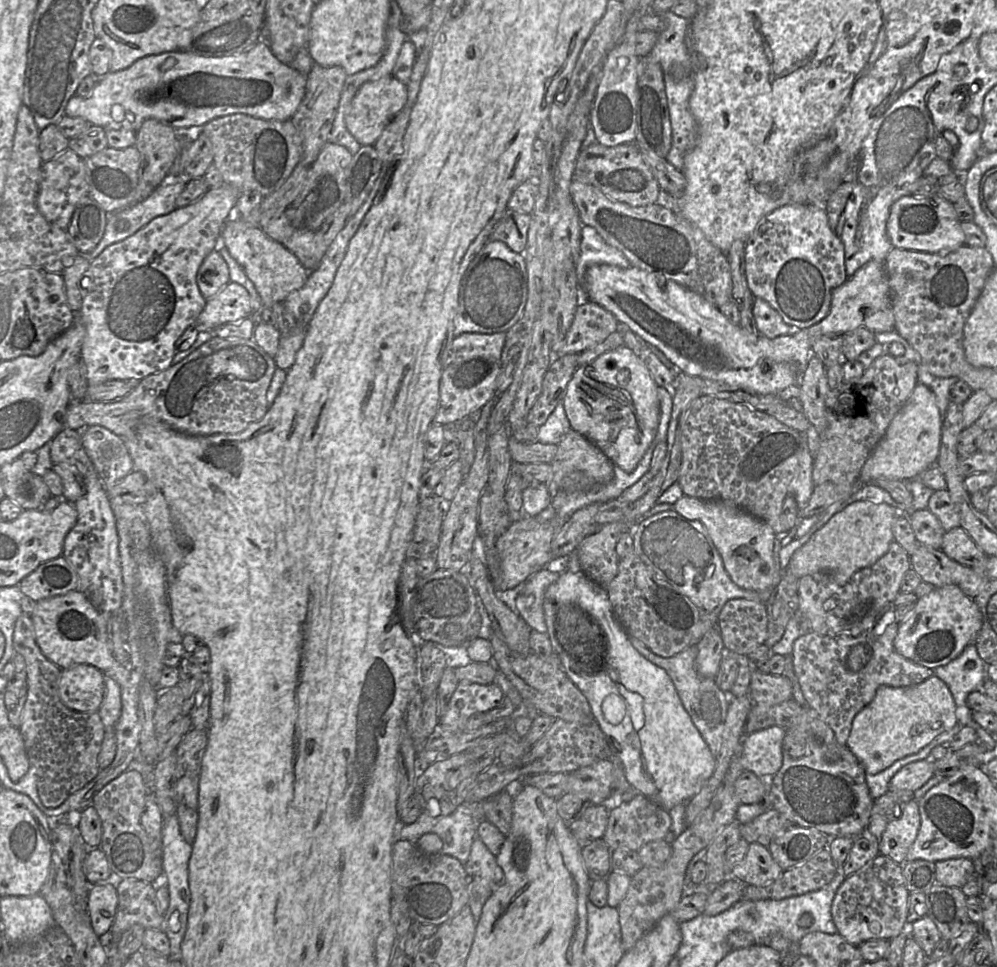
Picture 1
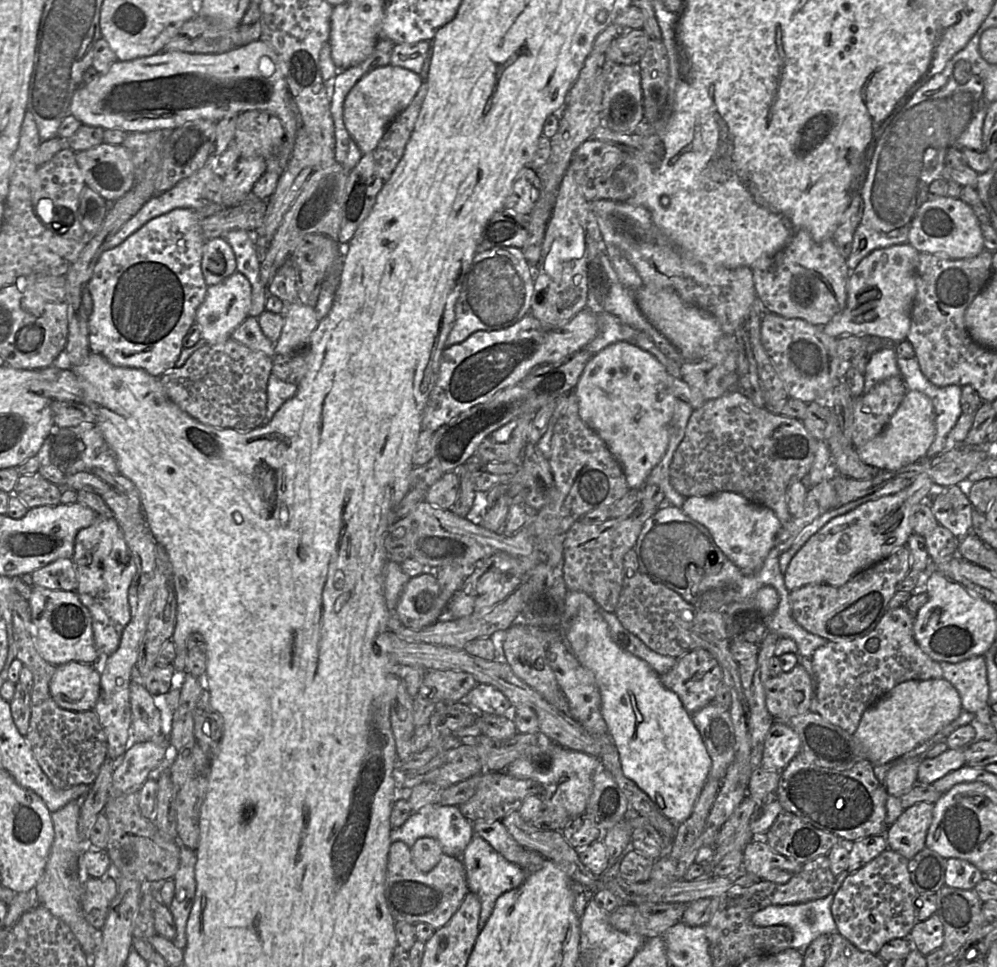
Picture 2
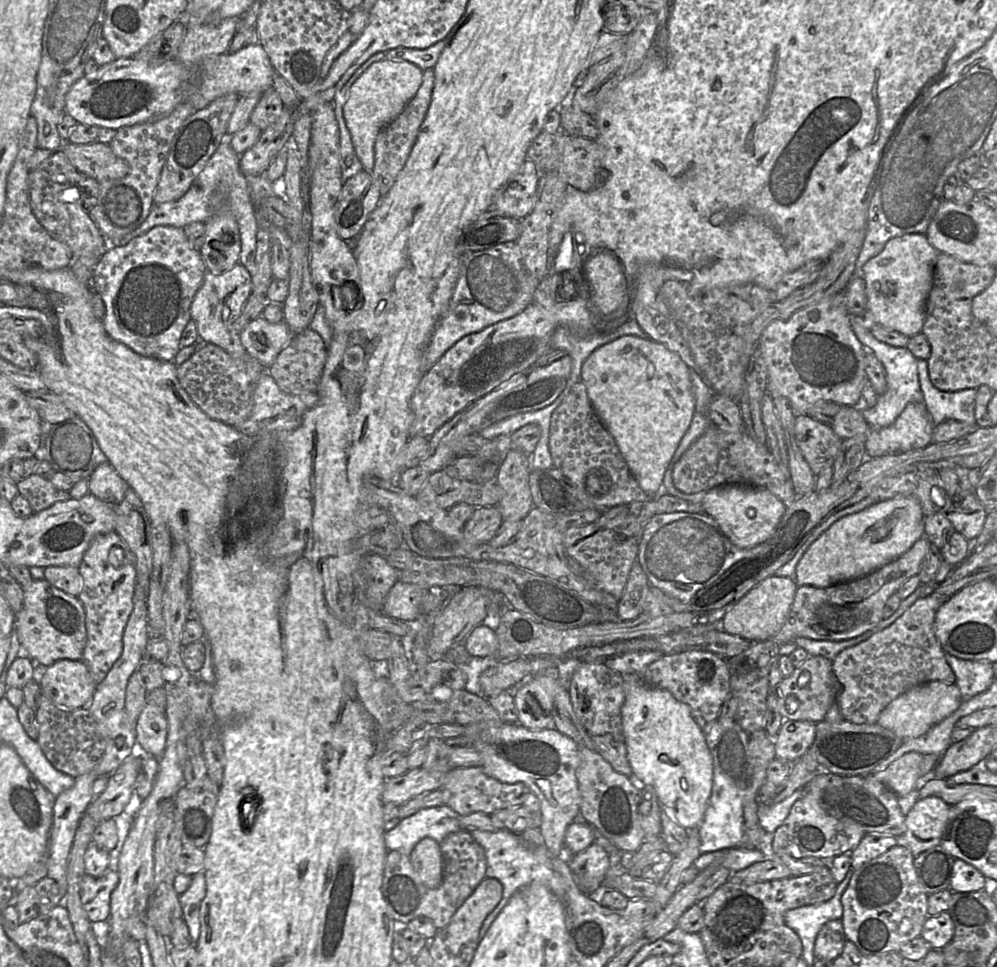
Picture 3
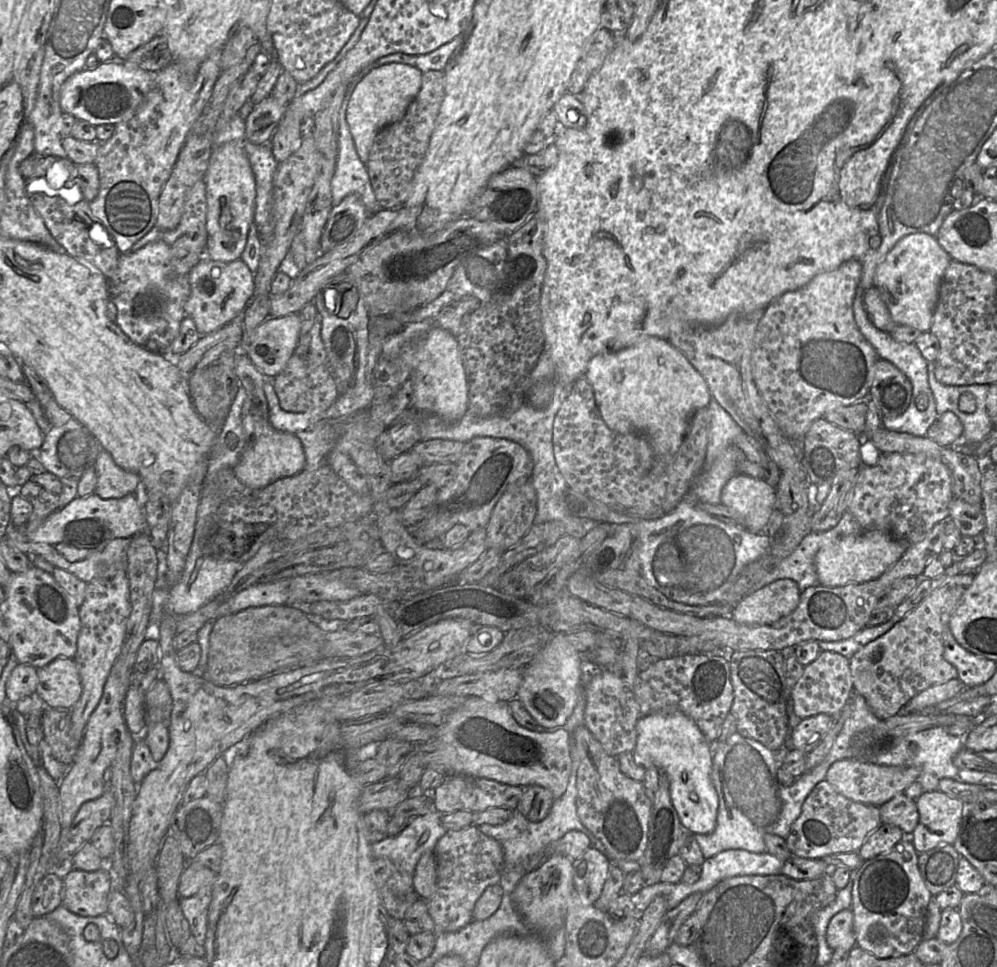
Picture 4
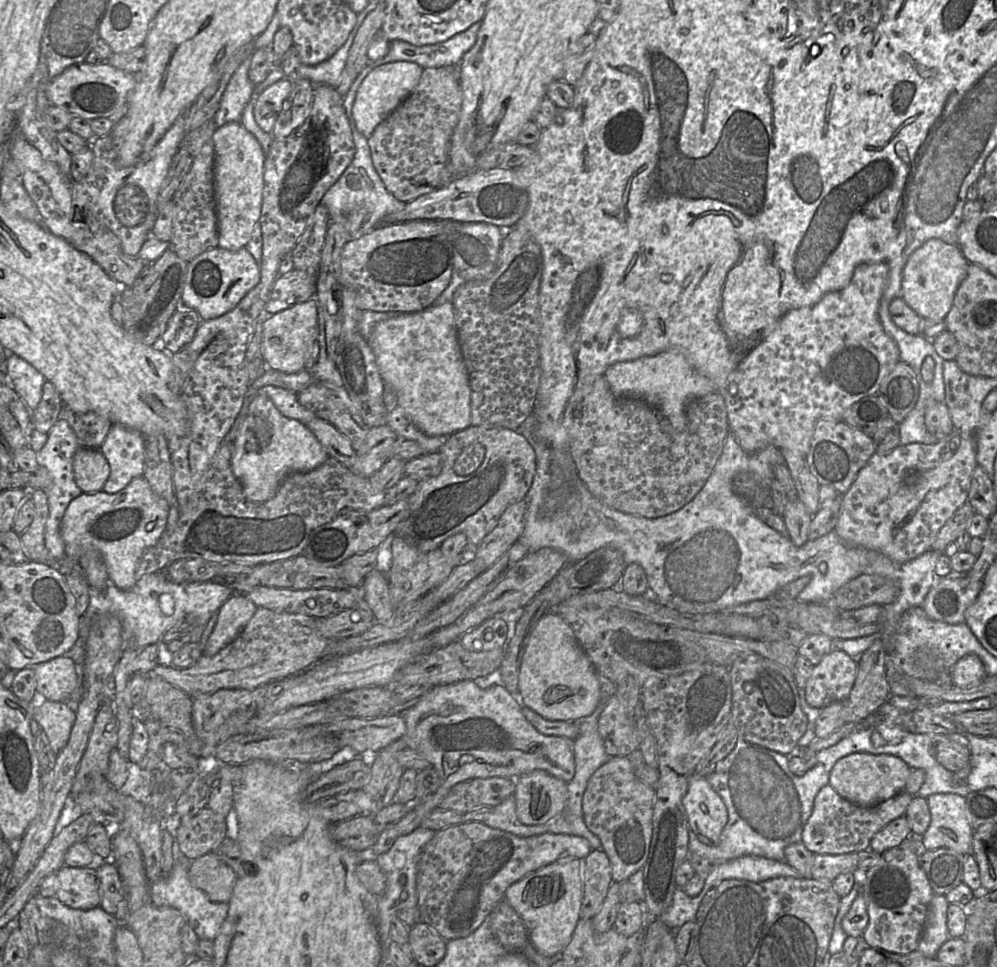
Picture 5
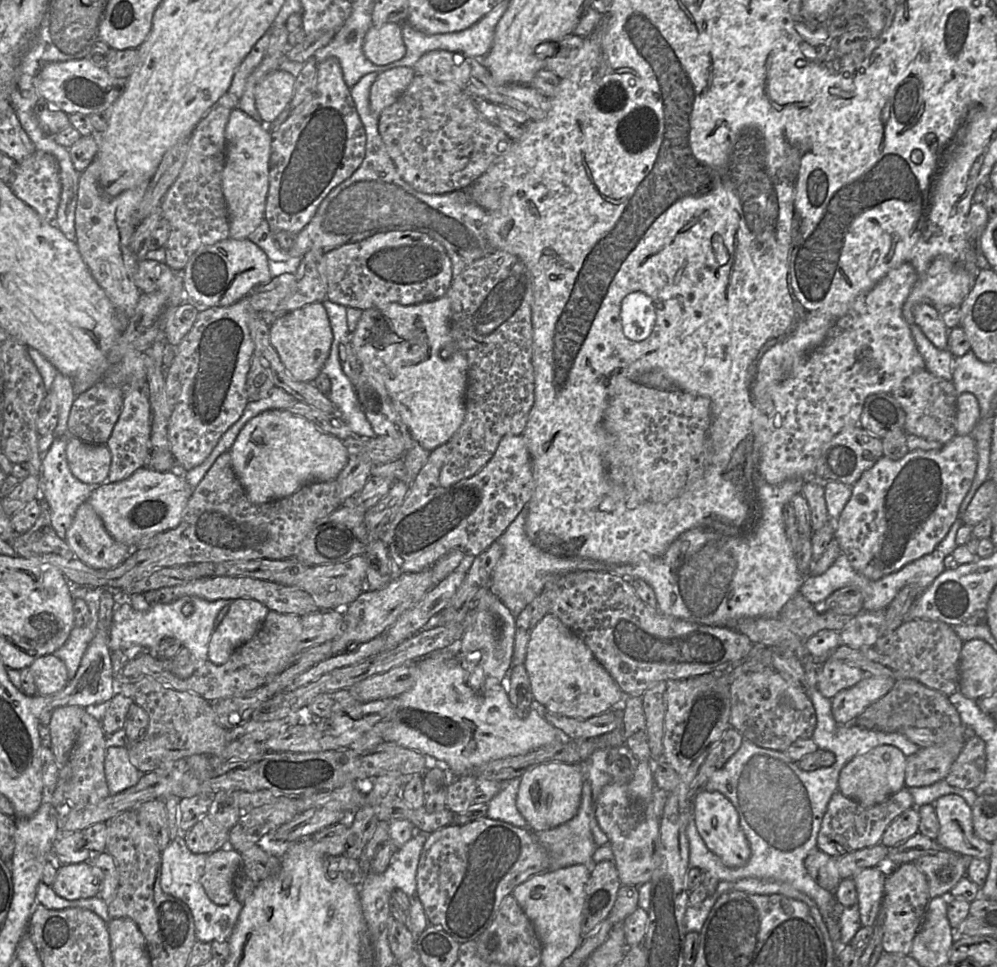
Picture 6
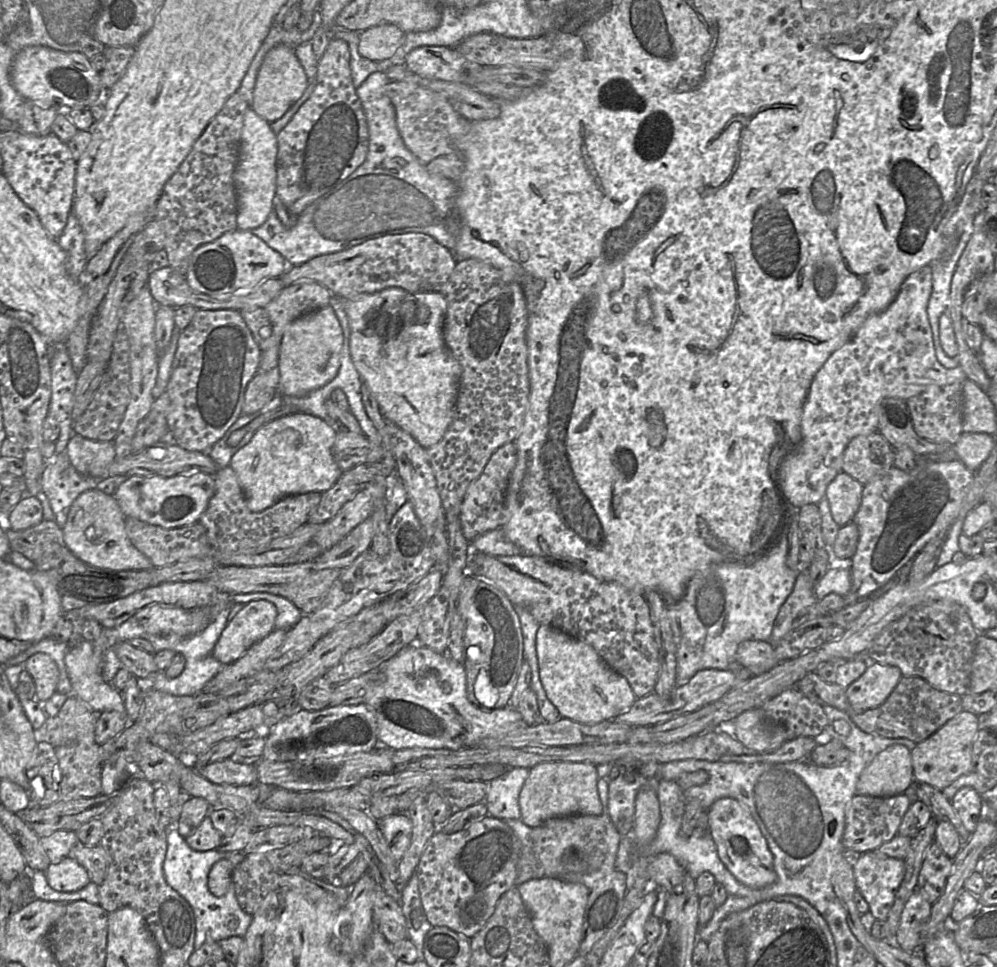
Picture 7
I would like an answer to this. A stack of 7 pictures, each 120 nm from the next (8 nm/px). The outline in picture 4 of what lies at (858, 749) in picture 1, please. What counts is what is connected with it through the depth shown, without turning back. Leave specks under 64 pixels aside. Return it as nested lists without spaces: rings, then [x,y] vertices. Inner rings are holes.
[[[959,678],[933,685],[911,698],[898,714],[921,712],[930,706],[956,697],[963,689],[964,684]]]

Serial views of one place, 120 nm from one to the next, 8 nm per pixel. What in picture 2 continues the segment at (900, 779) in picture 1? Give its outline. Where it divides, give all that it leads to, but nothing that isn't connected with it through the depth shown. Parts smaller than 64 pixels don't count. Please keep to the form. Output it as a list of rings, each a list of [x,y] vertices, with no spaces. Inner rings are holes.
[[[948,748],[935,758],[922,759],[918,767],[917,783],[932,784],[963,766],[965,766],[964,748]]]

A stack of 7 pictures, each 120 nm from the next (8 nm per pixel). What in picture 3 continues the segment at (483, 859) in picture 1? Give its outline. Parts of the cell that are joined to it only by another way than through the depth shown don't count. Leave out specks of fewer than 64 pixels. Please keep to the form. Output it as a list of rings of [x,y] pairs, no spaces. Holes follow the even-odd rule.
[[[540,828],[514,833],[506,829],[496,831],[471,831],[472,837],[484,849],[487,868],[486,878],[497,879],[502,884],[502,898],[494,910],[483,921],[479,931],[479,942],[484,938],[493,921],[518,890],[532,883],[538,883],[550,890],[562,903],[566,922],[566,891],[563,882],[550,867],[550,852],[545,845]]]

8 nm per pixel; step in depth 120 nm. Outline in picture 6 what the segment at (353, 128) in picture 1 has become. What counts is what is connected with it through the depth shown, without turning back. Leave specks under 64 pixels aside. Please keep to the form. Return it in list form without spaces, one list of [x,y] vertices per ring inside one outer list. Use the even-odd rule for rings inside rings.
[[[396,67],[379,73],[370,90],[371,111],[380,116],[408,88],[415,75],[413,67]]]

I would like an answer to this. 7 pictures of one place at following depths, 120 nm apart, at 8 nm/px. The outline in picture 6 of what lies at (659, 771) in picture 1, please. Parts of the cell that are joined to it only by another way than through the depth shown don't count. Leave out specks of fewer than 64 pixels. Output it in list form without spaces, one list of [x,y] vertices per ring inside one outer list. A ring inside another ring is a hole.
[[[701,790],[693,802],[697,829],[708,848],[730,868],[746,865],[751,856],[749,842],[739,823],[739,815],[732,802],[718,791]]]

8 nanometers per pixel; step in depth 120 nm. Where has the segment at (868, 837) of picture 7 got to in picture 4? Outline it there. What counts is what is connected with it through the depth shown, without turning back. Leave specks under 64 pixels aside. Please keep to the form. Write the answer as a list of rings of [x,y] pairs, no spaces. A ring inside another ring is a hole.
[[[822,780],[805,799],[799,817],[784,839],[792,856],[822,859],[830,854],[858,852],[867,837],[881,825],[879,806],[850,800]]]

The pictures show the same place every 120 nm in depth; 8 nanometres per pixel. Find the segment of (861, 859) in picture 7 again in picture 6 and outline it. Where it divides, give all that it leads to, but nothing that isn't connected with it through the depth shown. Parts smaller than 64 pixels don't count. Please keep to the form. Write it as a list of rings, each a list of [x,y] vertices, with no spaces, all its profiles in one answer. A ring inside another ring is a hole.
[[[877,866],[859,872],[853,878],[857,889],[857,903],[861,925],[873,926],[881,909],[887,868]]]

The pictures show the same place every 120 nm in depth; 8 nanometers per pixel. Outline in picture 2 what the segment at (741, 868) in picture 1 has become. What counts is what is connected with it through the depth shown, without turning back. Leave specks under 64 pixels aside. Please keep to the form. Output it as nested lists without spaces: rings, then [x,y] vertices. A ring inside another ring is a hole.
[[[755,838],[743,850],[742,866],[761,881],[786,883],[803,863],[775,852],[764,838]]]

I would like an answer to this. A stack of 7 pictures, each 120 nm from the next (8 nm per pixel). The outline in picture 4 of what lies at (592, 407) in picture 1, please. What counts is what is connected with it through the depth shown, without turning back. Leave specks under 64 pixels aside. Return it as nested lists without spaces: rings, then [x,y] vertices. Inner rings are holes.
[[[644,337],[619,351],[595,355],[588,363],[584,377],[593,387],[596,404],[606,425],[621,434],[643,435],[657,455],[675,454],[678,451],[688,432],[691,418],[696,411],[707,407],[712,399],[702,375],[681,351],[659,337]]]

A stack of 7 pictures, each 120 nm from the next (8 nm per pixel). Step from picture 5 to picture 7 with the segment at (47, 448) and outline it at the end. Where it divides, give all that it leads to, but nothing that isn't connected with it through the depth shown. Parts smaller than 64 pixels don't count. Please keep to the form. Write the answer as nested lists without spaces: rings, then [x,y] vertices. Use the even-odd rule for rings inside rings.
[[[66,452],[54,453],[46,462],[41,476],[41,491],[50,502],[54,521],[63,529],[73,502],[83,492],[94,489],[102,479],[79,474],[71,465]]]

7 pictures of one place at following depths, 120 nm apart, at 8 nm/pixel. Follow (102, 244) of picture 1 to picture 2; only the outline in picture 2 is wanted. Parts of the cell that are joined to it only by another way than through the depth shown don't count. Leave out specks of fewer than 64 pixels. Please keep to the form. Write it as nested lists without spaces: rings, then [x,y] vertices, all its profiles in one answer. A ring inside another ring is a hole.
[[[215,157],[193,175],[182,179],[164,193],[154,195],[118,230],[106,245],[106,250],[118,246],[148,221],[176,208],[202,209],[211,202],[205,199],[204,189],[216,174],[218,158]]]

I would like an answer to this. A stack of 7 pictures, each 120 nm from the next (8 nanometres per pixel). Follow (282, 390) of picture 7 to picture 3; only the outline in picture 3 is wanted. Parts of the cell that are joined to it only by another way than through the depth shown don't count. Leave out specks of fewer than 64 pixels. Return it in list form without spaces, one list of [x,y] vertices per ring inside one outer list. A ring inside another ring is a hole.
[[[260,316],[240,332],[240,341],[246,352],[269,372],[269,367],[293,336],[284,320],[270,323]]]

